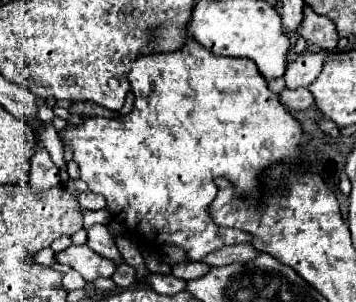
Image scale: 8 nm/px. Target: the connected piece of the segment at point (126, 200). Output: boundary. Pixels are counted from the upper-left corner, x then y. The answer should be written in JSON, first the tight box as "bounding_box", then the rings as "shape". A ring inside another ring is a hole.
{"bounding_box":[59,35,305,261],"shape":[[[191,35],[187,37],[185,45],[177,51],[171,53],[139,53],[139,57],[133,61],[133,67],[127,75],[127,81],[131,85],[131,91],[135,95],[135,103],[133,109],[123,115],[123,117],[115,117],[115,119],[105,119],[105,117],[81,117],[81,125],[67,125],[65,129],[59,131],[59,139],[63,141],[65,147],[69,147],[73,151],[73,161],[79,165],[81,171],[81,179],[89,185],[89,191],[99,193],[107,199],[107,209],[125,223],[125,227],[129,229],[131,237],[145,237],[147,241],[151,241],[157,247],[163,247],[165,243],[171,245],[179,245],[187,251],[187,259],[189,261],[199,261],[203,259],[207,253],[221,249],[223,245],[237,245],[237,243],[249,243],[251,237],[243,231],[231,229],[231,227],[217,227],[209,215],[209,205],[215,199],[217,193],[217,185],[215,185],[215,177],[227,177],[229,181],[233,181],[239,189],[239,195],[243,199],[255,199],[259,195],[259,185],[257,185],[257,177],[261,175],[263,169],[269,167],[269,163],[273,161],[293,161],[295,165],[305,165],[305,155],[303,149],[299,145],[301,141],[301,125],[299,121],[289,115],[289,111],[281,105],[279,95],[271,93],[267,89],[267,81],[265,77],[261,77],[257,65],[253,65],[253,61],[249,59],[235,59],[235,57],[217,57],[213,55],[209,49],[205,49],[203,45],[199,45]]]}

